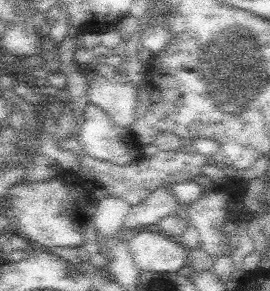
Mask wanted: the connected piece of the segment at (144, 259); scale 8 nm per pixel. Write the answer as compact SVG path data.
M160 231L139 232L128 244L134 262L142 272L178 273L190 262L190 250Z

